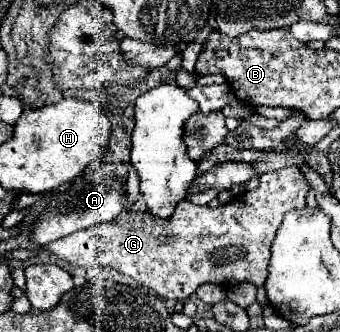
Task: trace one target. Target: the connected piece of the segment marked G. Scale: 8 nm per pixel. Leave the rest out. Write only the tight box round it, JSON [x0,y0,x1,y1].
[46,166,308,300]

